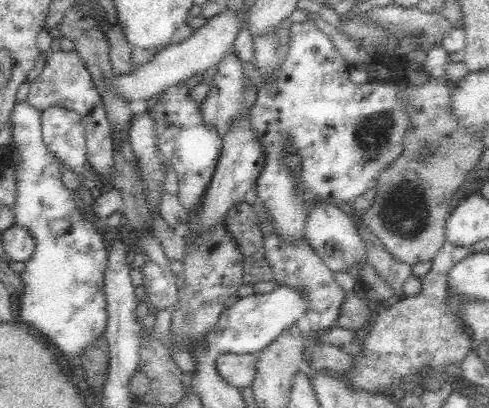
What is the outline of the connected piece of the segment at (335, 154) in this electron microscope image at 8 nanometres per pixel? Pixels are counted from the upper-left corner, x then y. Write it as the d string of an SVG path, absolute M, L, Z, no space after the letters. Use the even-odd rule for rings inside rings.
M313 21L294 22L288 29L287 56L278 68L278 77L258 89L257 100L250 108L246 121L265 153L265 168L254 184L258 203L263 203L275 231L285 241L297 241L306 237L306 199L315 203L327 201L335 207L341 206L341 202L352 204L358 196L375 186L375 179L403 152L403 138L410 126L403 93L397 83L369 80L367 83L354 84L349 79L352 65L341 57L331 38L318 29ZM287 148L296 152L301 161L303 186L299 192L294 192L294 174L284 164Z

